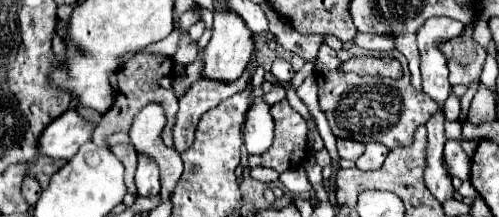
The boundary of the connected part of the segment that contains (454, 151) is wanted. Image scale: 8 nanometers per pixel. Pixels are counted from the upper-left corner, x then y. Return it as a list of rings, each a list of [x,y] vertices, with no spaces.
[[[456,140],[446,142],[444,162],[446,162],[452,178],[460,178],[462,182],[466,182],[470,178],[470,158],[466,156],[466,152],[460,148],[460,144]]]

